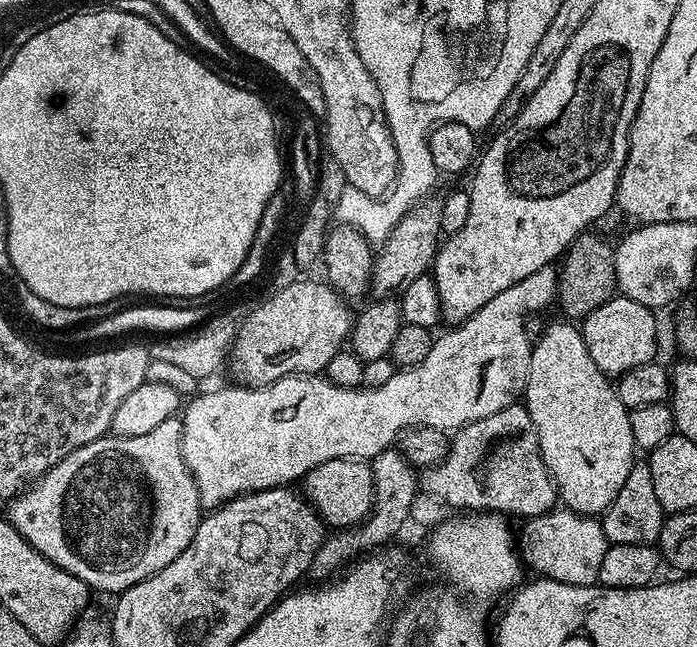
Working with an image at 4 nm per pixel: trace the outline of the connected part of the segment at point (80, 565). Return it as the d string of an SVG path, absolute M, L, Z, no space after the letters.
M173 418L162 422L162 426L154 426L154 430L150 430L150 434L145 436L104 434L100 439L81 448L76 448L59 460L53 468L48 469L31 487L21 491L11 501L13 504L12 509L6 514L7 522L12 525L14 531L22 534L22 538L26 538L26 542L30 542L30 546L34 546L34 550L38 550L38 554L42 554L50 562L54 562L54 566L77 576L88 585L89 589L96 591L97 588L100 592L112 592L111 594L125 592L130 586L142 582L150 574L162 570L162 566L174 562L176 555L182 550L186 550L190 538L194 538L196 526L202 519L202 505L200 497L196 494L196 484L192 481L192 474L185 469L184 460L180 457L180 425L181 421Z

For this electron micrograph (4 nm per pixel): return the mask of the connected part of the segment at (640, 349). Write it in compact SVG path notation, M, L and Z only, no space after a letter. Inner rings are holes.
M623 294L602 302L602 306L598 306L598 310L594 310L582 322L584 341L590 358L594 358L594 366L598 366L598 370L602 370L609 378L619 378L638 366L653 363L655 356L652 355L656 352L656 316L653 309Z

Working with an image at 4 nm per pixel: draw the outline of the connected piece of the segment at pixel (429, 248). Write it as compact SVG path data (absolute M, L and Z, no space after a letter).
M422 206L409 208L408 213L393 226L392 233L379 245L380 252L378 248L378 251L375 253L372 261L372 275L374 279L371 281L370 288L371 291L377 292L375 294L377 297L387 297L389 294L392 294L396 287L399 289L401 286L407 285L413 278L425 275L431 269L438 247L436 235L440 236L442 232L440 229L440 218L433 209L431 212L428 208L420 207Z

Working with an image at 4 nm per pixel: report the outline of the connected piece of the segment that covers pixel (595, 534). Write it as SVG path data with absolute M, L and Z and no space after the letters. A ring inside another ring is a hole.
M553 510L545 516L533 516L524 528L522 556L541 577L563 584L586 586L598 581L598 569L610 547L604 525L591 516L578 516L567 510Z

